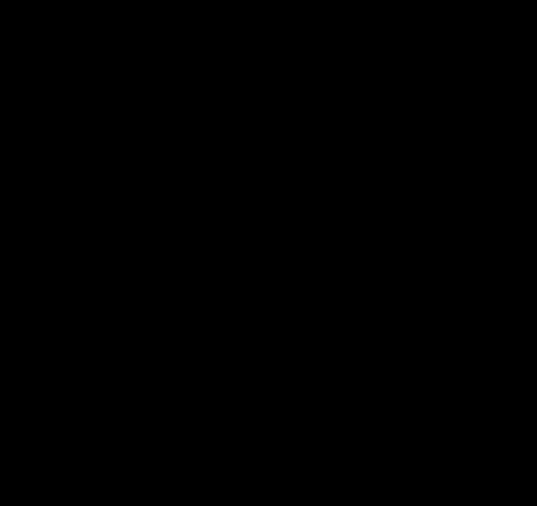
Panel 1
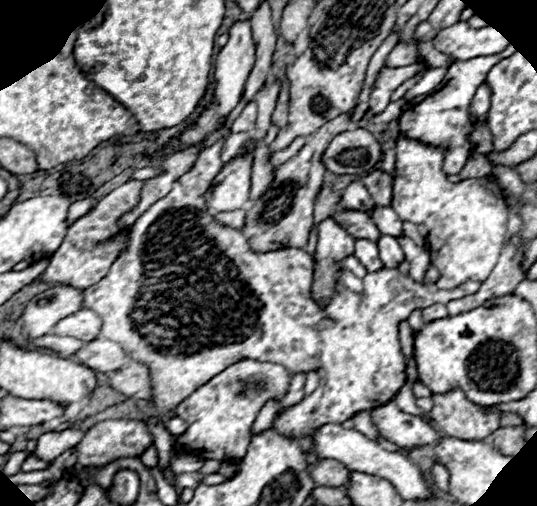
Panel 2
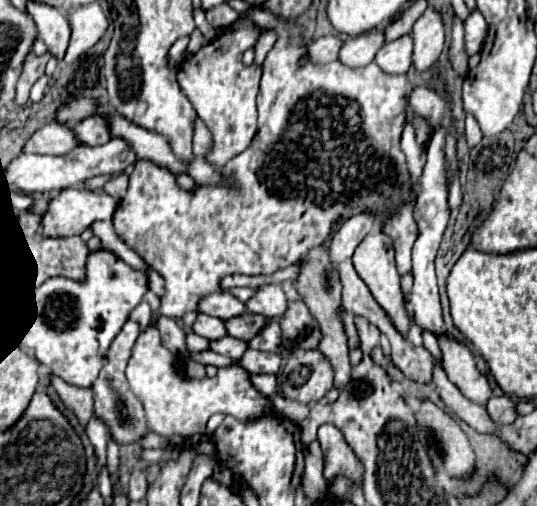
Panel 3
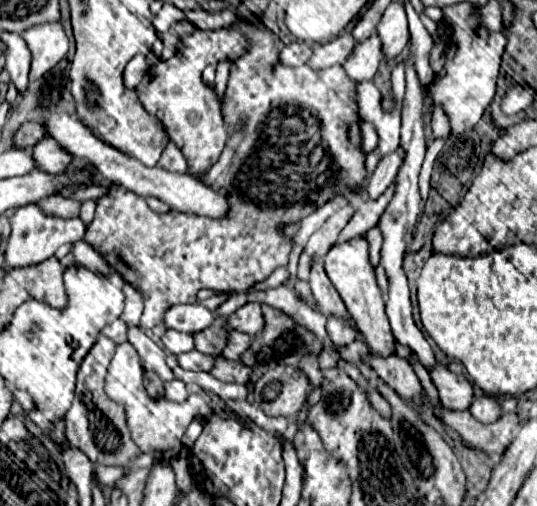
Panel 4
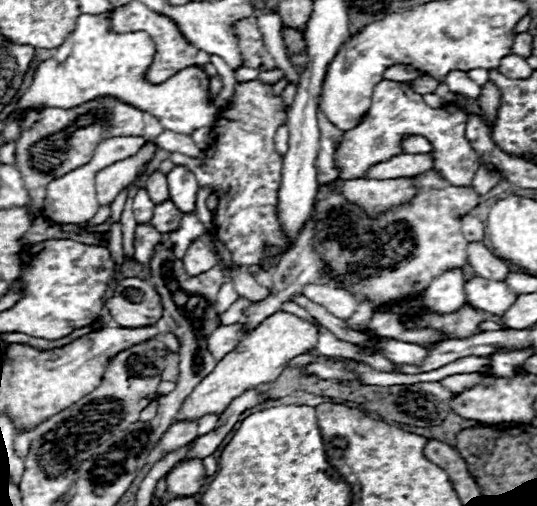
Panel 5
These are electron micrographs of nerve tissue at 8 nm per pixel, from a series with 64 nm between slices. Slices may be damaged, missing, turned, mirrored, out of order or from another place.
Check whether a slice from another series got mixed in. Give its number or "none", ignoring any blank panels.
none

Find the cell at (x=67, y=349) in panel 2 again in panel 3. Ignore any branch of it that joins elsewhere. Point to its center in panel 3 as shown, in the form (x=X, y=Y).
(x=403, y=26)

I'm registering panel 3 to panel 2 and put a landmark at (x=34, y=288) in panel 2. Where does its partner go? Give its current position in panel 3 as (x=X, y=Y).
(x=447, y=56)

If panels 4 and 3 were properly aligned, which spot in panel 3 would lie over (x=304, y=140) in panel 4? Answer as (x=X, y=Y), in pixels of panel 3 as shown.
(x=340, y=131)

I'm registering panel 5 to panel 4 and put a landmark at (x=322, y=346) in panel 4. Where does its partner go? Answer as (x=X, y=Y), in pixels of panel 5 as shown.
(x=195, y=331)

